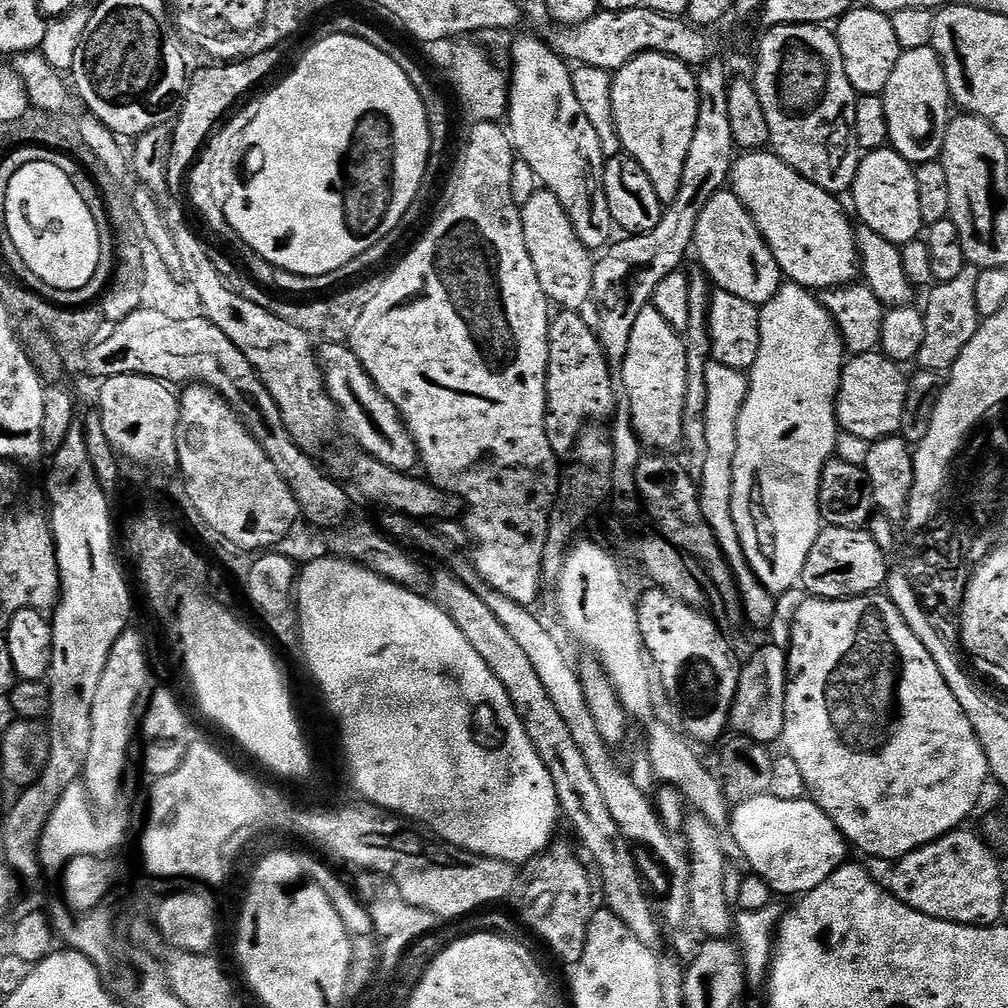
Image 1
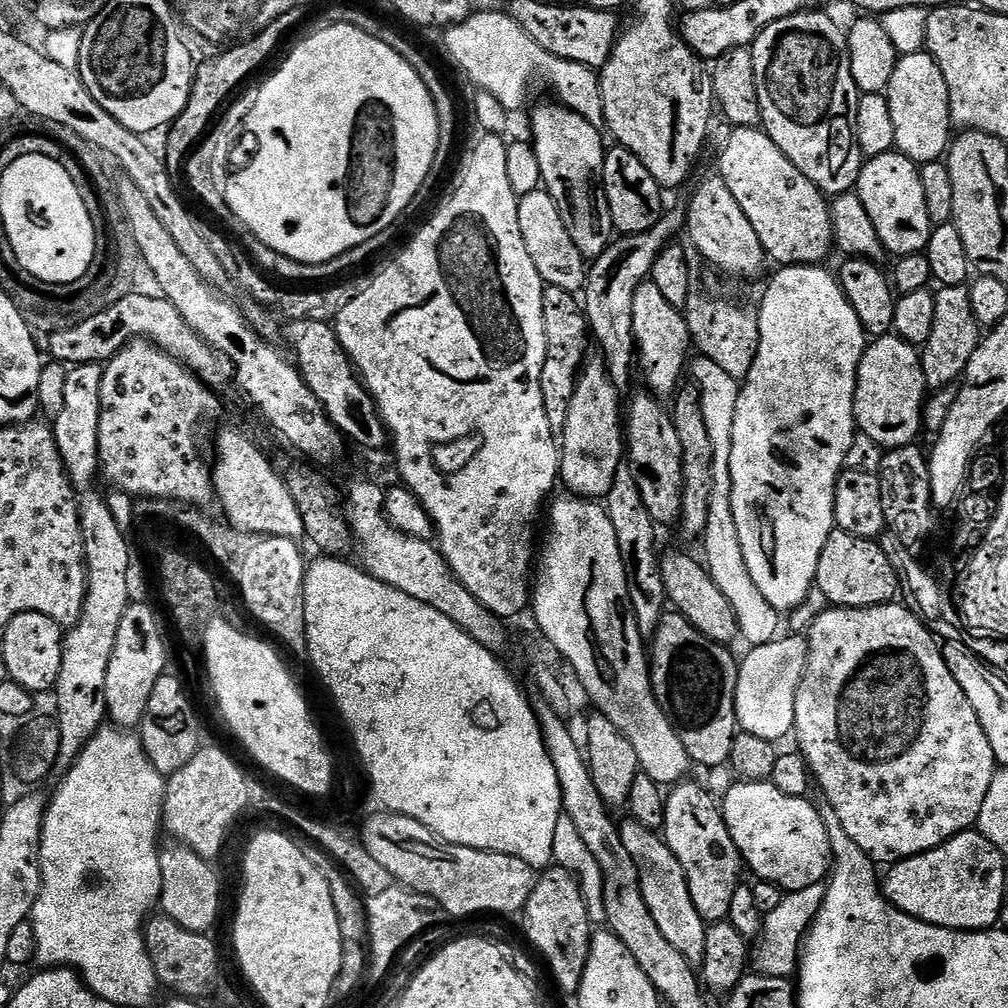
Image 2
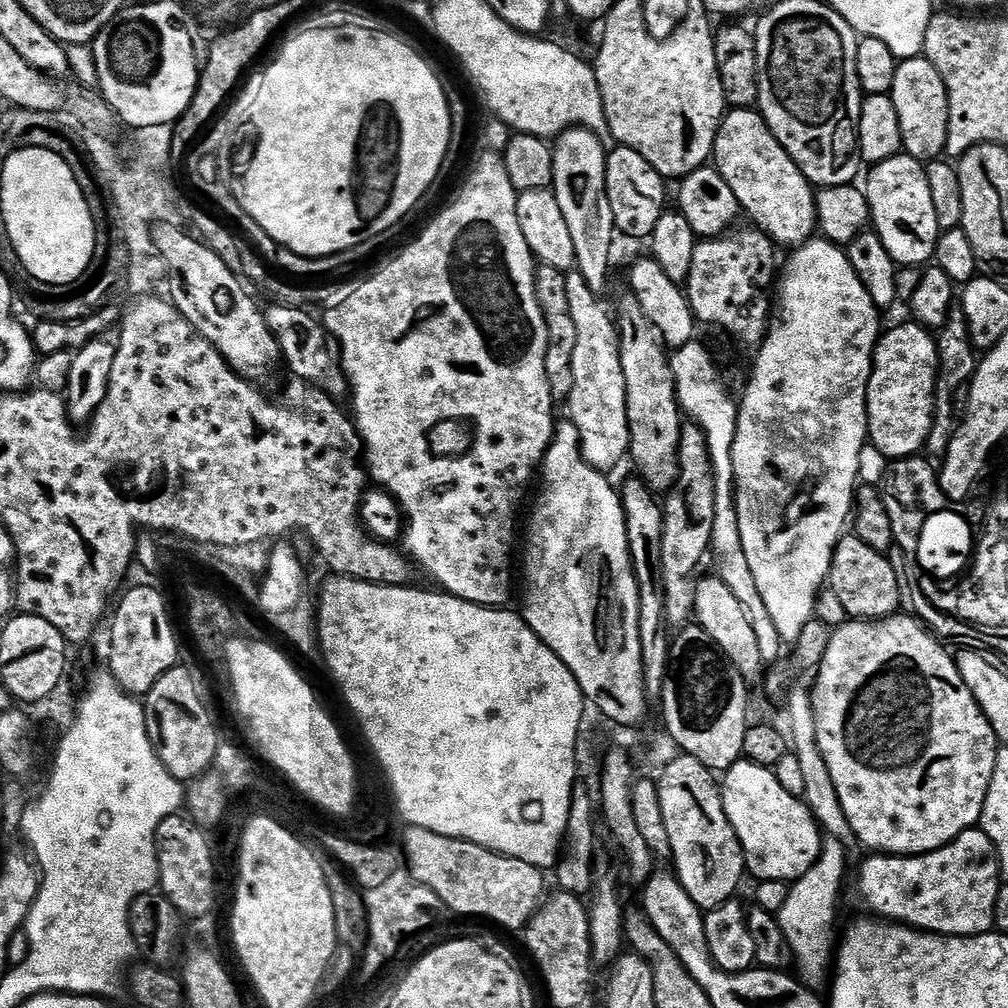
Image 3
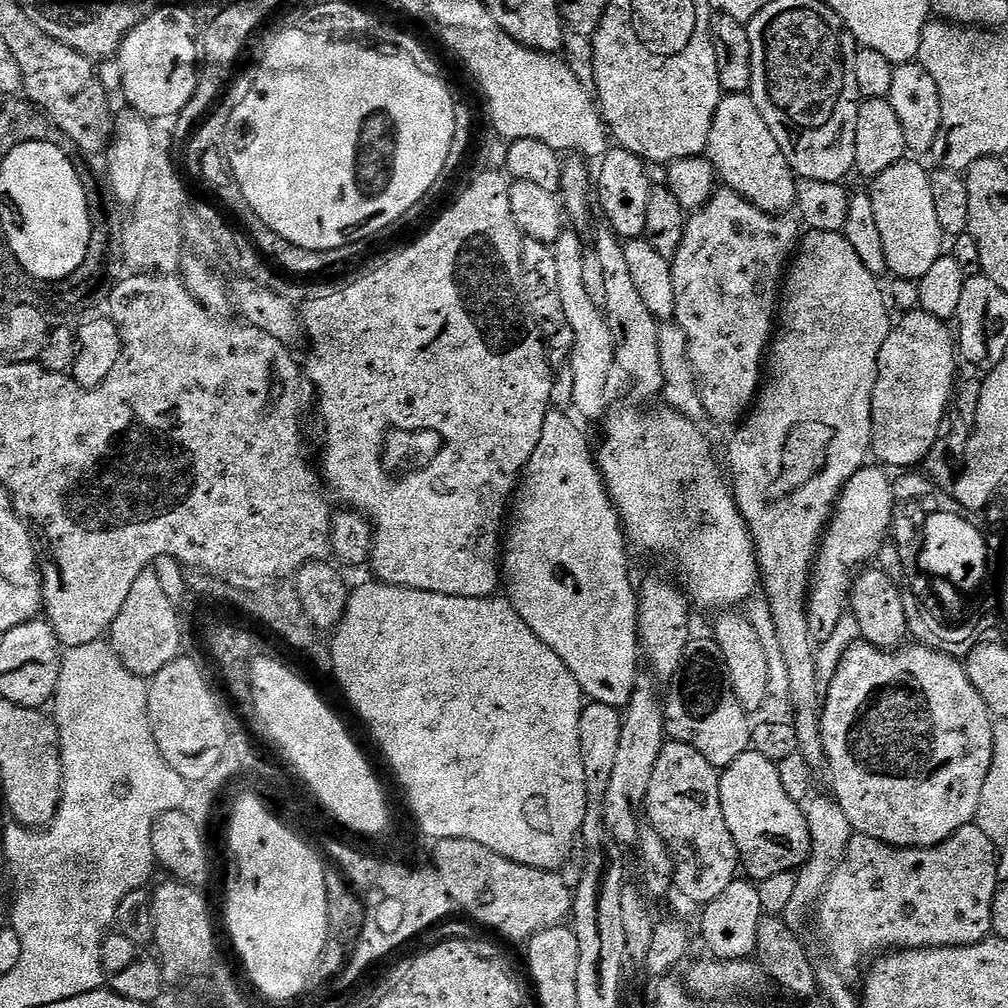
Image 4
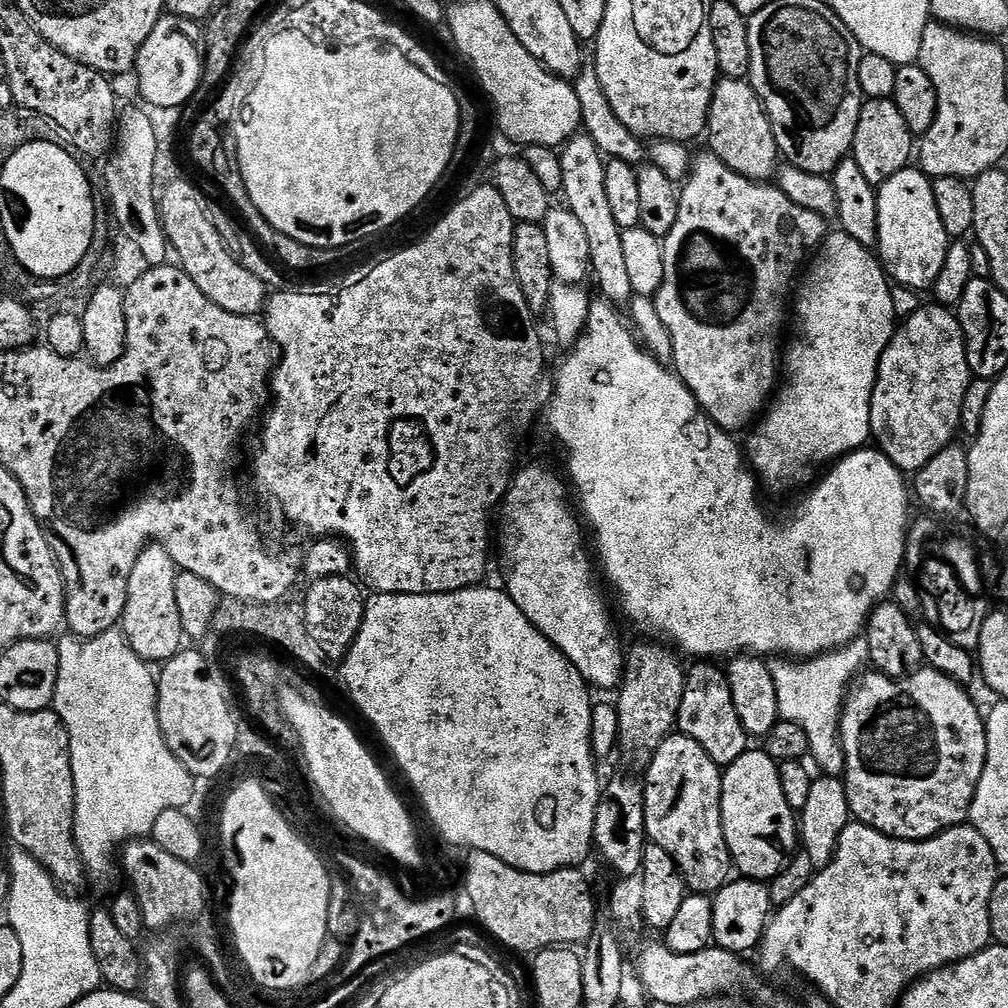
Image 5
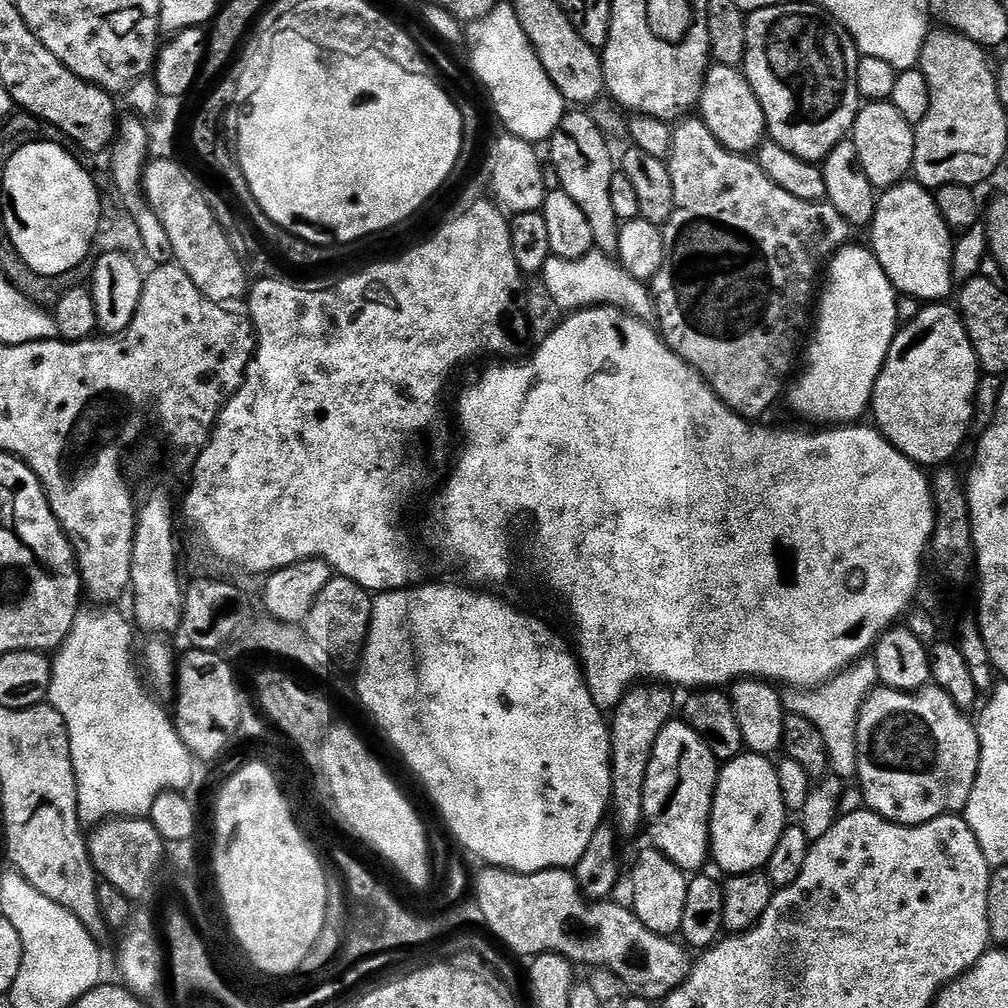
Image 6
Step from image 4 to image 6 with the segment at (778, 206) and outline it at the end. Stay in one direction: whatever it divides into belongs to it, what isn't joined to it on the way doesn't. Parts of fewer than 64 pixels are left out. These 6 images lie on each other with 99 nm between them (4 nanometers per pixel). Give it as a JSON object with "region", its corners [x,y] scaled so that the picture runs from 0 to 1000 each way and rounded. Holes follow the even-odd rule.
{"region":[[[711,63],[703,66],[698,75],[692,115],[704,129],[704,133],[708,133],[708,137],[712,137],[712,141],[716,141],[716,145],[725,151],[749,152],[760,138],[762,122],[758,110],[734,67]]]}

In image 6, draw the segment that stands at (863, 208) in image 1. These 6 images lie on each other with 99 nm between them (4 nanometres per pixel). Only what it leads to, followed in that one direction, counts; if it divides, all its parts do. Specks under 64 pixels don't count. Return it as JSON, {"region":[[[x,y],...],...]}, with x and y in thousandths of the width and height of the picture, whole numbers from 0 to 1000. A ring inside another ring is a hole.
{"region":[[[894,181],[886,187],[876,188],[869,199],[864,230],[865,250],[893,294],[903,294],[914,300],[937,300],[941,297],[940,293],[946,285],[946,231],[938,224],[929,203],[929,195],[922,188],[908,181]]]}

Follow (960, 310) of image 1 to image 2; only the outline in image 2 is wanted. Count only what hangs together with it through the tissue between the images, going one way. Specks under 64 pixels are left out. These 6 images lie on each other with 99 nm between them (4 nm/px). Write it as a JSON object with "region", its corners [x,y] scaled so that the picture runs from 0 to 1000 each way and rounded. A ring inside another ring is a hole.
{"region":[[[956,282],[942,283],[934,285],[932,289],[928,291],[927,327],[923,327],[923,335],[915,342],[913,350],[917,380],[922,386],[947,382],[955,374],[974,336],[974,323],[966,315],[960,286]]]}

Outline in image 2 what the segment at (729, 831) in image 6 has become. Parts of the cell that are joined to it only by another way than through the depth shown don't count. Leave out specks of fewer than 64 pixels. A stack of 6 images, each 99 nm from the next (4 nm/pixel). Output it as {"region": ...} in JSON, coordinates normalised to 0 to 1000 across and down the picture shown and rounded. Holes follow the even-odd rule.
{"region":[[[757,774],[730,776],[719,788],[718,798],[716,794],[718,814],[737,856],[743,857],[755,874],[770,877],[779,886],[817,877],[827,861],[819,815],[815,815],[813,801],[803,794],[778,788],[766,776]]]}

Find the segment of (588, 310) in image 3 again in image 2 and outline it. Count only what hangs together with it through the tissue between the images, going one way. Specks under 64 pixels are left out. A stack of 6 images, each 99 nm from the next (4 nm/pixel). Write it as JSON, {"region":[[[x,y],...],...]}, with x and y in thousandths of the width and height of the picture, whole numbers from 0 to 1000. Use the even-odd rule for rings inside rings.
{"region":[[[586,354],[577,364],[571,387],[567,391],[560,423],[560,435],[557,434],[556,471],[557,477],[567,486],[566,489],[579,495],[595,496],[602,493],[612,468],[617,463],[621,448],[621,437],[617,422],[617,401],[615,390],[603,372],[603,364],[596,354]]]}

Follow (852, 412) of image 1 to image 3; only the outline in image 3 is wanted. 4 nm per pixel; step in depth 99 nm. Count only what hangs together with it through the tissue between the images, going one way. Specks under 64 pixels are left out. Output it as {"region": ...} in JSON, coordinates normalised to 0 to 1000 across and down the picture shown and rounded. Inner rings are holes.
{"region":[[[900,320],[874,332],[865,352],[865,370],[861,376],[863,440],[886,457],[908,453],[918,443],[925,425],[929,373],[933,369],[929,333],[914,321]]]}

